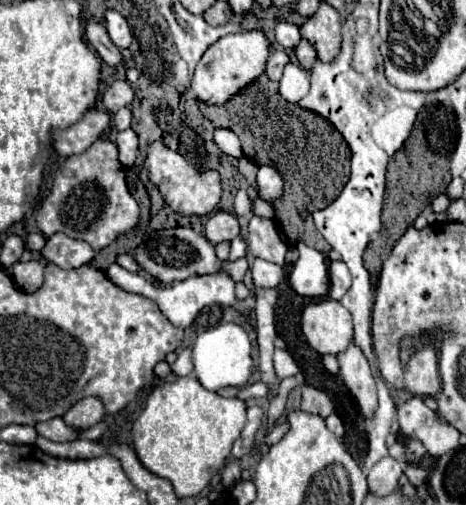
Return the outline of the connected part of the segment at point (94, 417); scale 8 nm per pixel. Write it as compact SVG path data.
M85 397L81 401L77 401L65 415L63 421L77 429L77 431L87 431L89 427L97 425L101 419L105 417L105 409L103 403L97 397Z

